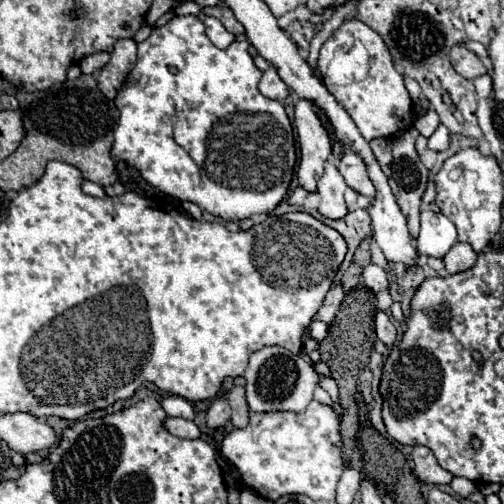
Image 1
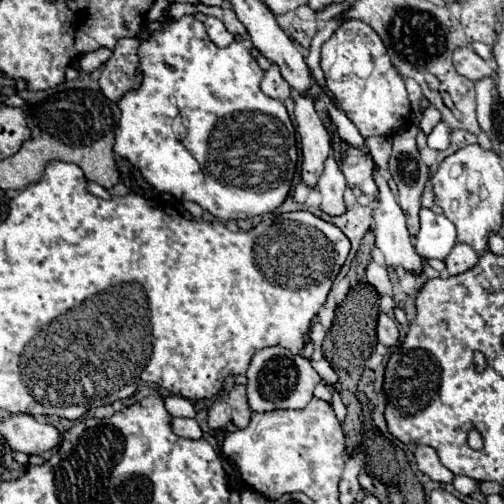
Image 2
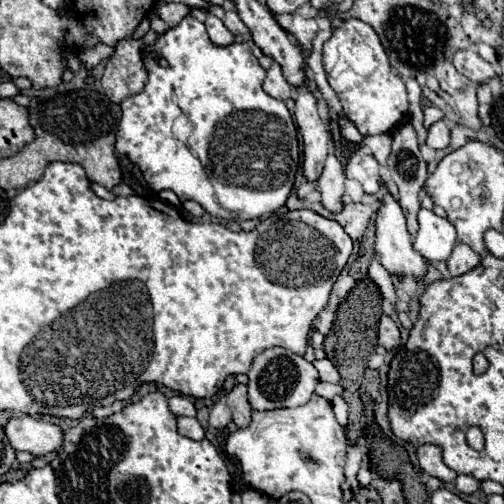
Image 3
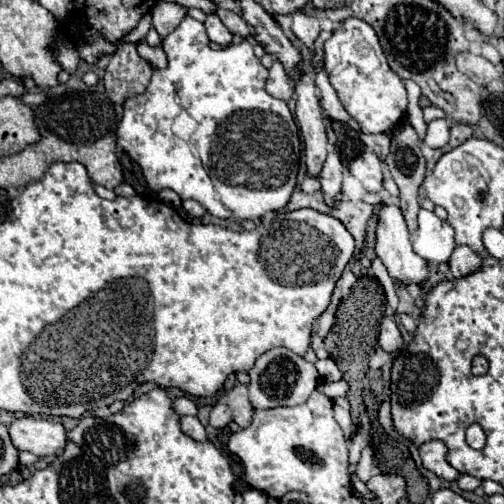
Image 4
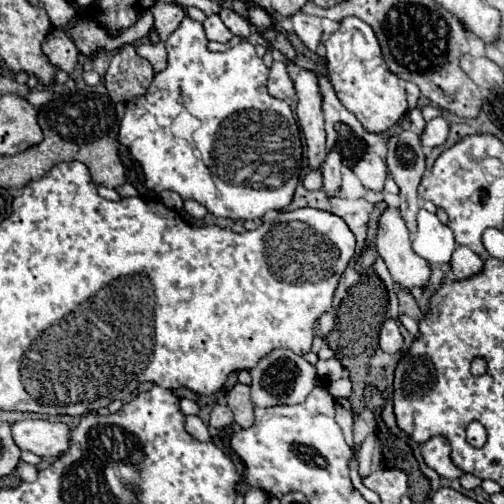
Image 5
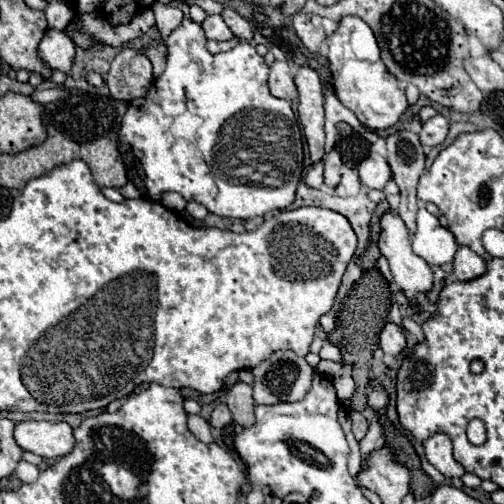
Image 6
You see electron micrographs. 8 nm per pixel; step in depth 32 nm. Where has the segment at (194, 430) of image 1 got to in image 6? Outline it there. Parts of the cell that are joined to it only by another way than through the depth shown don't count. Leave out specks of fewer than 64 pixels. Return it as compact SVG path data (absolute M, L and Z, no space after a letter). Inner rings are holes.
M190 414L188 416L188 428L194 432L194 436L202 442L214 442L212 438L212 426L206 418L198 416L198 414Z

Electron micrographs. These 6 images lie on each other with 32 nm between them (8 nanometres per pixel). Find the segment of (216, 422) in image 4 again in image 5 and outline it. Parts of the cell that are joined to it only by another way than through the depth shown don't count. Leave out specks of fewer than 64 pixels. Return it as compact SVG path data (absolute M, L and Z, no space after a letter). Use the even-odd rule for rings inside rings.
M226 404L214 406L212 416L210 416L210 426L214 426L214 428L224 428L224 426L230 426L232 422L234 422L232 410L230 410Z

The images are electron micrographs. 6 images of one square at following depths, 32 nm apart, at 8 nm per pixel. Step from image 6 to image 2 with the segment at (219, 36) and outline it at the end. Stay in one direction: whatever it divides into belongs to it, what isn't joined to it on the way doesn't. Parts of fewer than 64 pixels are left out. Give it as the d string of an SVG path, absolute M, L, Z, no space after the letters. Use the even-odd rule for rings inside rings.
M208 16L206 18L206 22L204 22L204 26L206 26L206 32L208 32L208 36L210 36L210 40L216 44L216 46L230 46L232 42L234 42L234 36L224 28L224 24L218 20L218 18L214 18L214 16Z

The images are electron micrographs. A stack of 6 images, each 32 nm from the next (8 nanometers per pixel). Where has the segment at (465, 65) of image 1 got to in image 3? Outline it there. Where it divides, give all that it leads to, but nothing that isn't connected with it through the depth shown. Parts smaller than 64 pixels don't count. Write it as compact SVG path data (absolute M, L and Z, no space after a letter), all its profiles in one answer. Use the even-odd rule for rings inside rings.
M460 50L460 52L456 52L454 66L456 66L456 70L460 74L468 76L476 84L488 82L488 80L492 80L492 78L498 76L498 72L494 70L494 66L490 62L486 62L484 58L480 58L472 50Z

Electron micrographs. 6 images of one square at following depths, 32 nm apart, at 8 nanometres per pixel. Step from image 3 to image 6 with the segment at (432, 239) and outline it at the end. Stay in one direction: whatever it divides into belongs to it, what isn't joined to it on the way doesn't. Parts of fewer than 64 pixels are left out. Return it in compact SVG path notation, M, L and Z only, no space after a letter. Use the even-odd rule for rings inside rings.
M424 204L418 210L418 230L412 238L412 250L422 256L430 266L442 266L454 260L458 244L448 228L432 216Z

